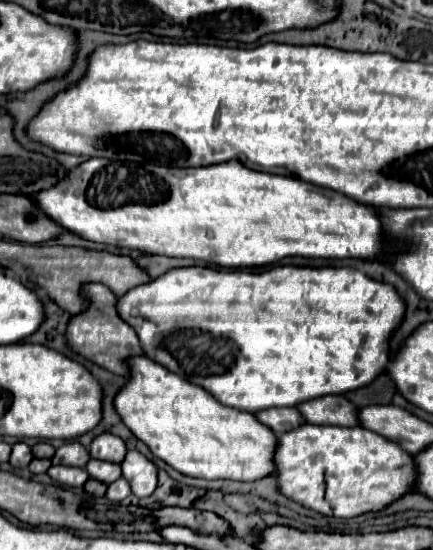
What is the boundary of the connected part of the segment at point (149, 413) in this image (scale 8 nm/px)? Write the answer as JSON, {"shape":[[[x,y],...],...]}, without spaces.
{"shape":[[[132,356],[126,364],[128,378],[114,396],[114,408],[128,430],[142,440],[156,458],[180,474],[204,480],[228,478],[252,482],[274,472],[272,454],[276,434],[254,420],[256,416],[220,404],[204,388],[174,376],[144,356]]]}

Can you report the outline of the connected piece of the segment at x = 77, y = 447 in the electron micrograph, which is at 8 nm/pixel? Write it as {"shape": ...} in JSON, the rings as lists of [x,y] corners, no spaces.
{"shape":[[[66,442],[66,444],[62,444],[56,450],[56,454],[52,458],[52,464],[84,468],[88,460],[90,460],[90,454],[88,454],[88,450],[82,444],[78,444],[78,442]]]}

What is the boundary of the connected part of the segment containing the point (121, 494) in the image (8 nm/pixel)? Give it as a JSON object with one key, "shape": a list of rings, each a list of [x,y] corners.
{"shape":[[[118,478],[118,480],[116,480],[114,484],[110,484],[108,490],[106,490],[106,498],[112,500],[112,502],[120,502],[120,500],[124,500],[128,494],[130,494],[130,486],[128,486],[128,482],[126,482],[124,478]]]}

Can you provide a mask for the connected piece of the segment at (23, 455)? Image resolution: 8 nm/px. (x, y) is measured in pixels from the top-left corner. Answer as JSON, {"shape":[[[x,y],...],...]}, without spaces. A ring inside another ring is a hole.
{"shape":[[[18,442],[12,446],[12,454],[10,454],[12,468],[26,468],[30,460],[32,460],[32,452],[24,442]]]}

